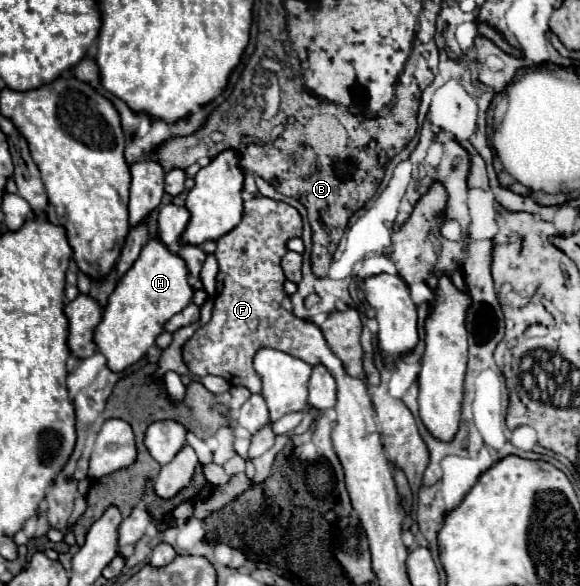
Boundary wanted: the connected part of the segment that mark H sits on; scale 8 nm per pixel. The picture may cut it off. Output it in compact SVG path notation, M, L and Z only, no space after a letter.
M159 236L143 246L135 264L117 282L107 300L103 320L95 328L97 350L107 358L107 366L113 368L113 372L121 372L145 356L155 344L155 338L163 332L165 322L191 304L193 286L187 278L189 270L185 260L171 254Z

